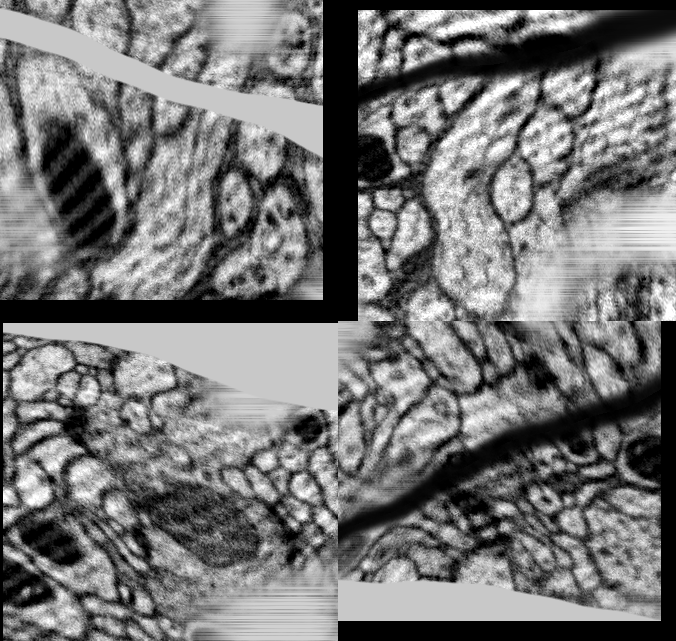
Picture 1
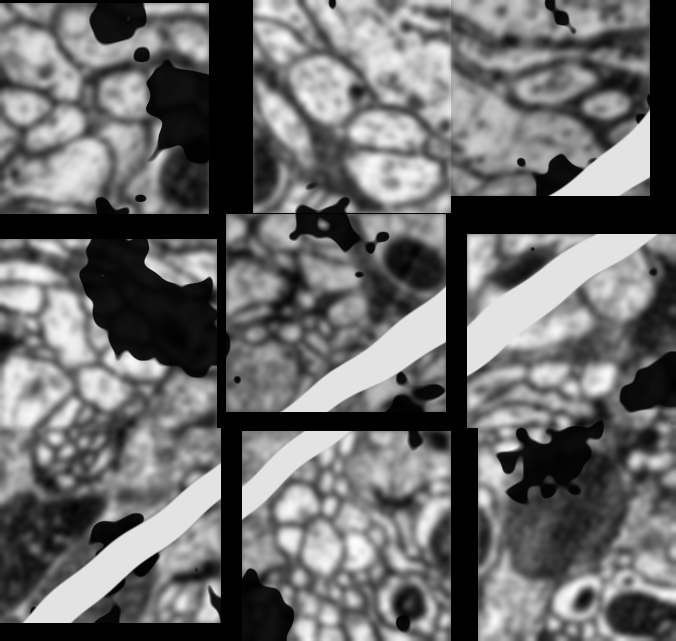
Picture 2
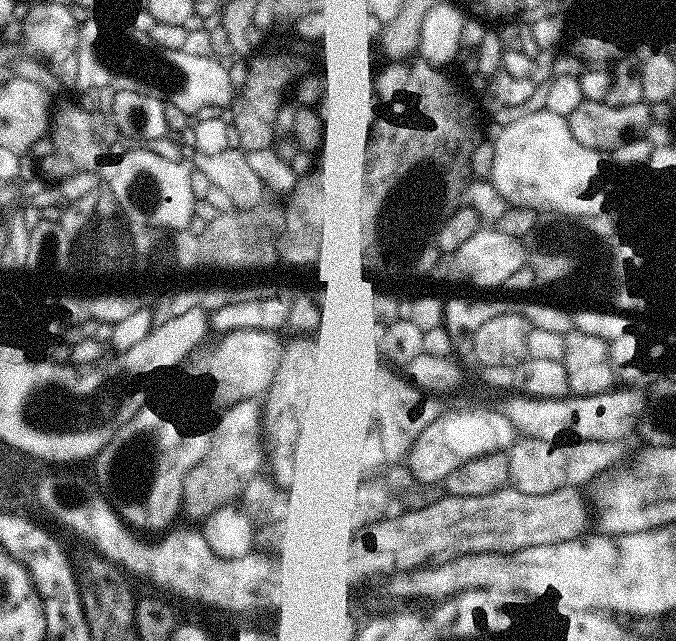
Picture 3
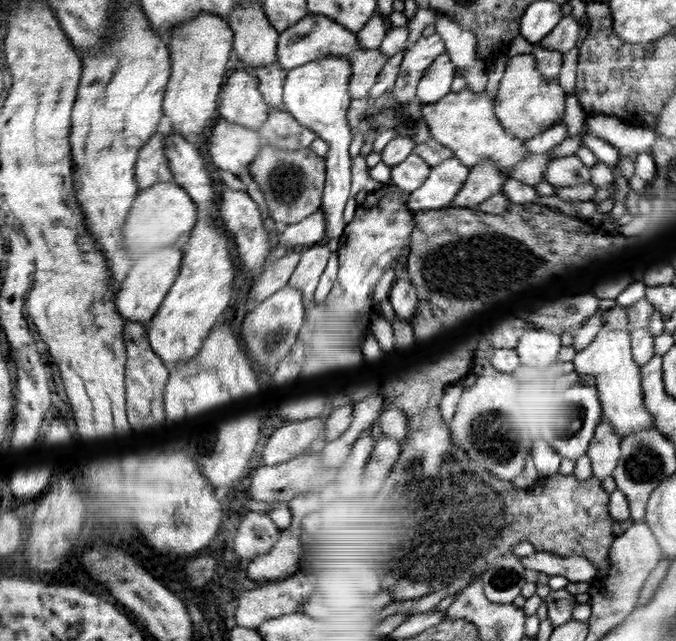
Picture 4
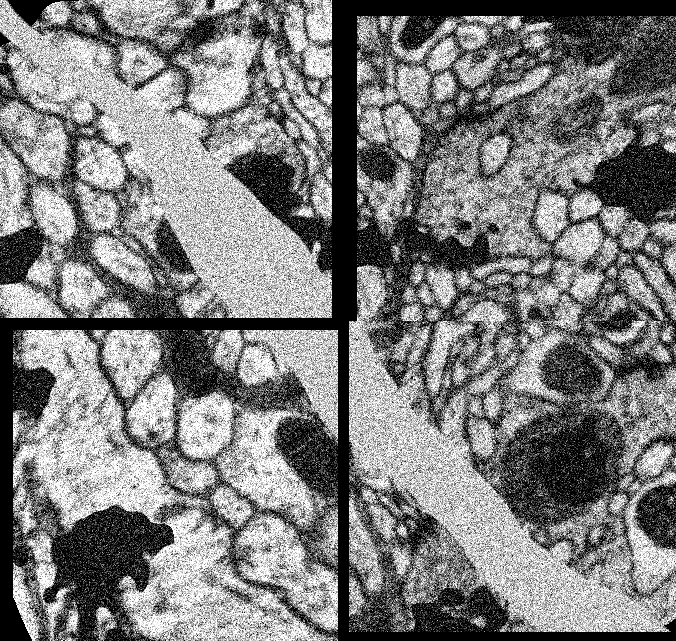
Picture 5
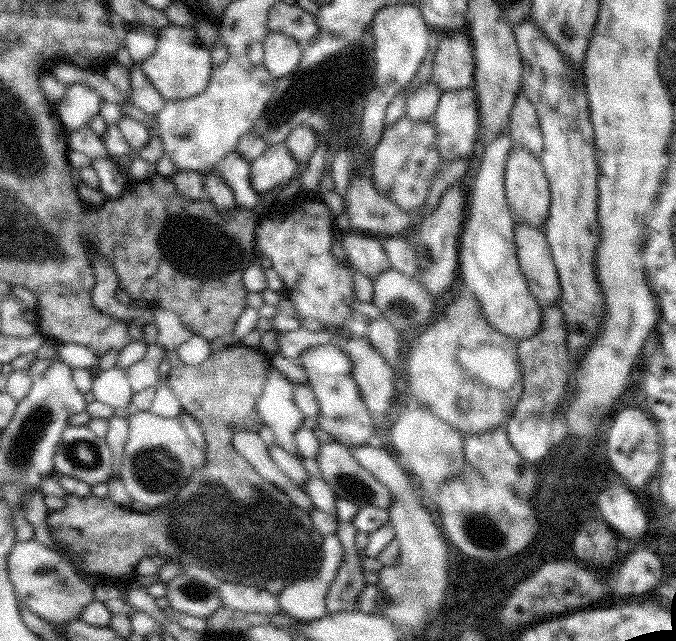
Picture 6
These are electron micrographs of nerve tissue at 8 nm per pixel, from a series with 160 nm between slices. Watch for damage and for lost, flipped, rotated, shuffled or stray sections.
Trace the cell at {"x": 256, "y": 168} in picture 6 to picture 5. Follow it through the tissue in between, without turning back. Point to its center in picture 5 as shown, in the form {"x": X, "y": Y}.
{"x": 371, "y": 127}

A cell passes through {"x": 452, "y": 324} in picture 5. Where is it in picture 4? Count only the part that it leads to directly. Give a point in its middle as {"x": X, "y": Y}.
{"x": 289, "y": 441}

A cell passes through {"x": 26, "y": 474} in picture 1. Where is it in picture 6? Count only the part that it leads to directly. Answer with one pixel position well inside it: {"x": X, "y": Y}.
{"x": 82, "y": 456}

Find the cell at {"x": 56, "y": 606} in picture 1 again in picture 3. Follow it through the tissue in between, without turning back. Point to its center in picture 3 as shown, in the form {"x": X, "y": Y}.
{"x": 3, "y": 64}

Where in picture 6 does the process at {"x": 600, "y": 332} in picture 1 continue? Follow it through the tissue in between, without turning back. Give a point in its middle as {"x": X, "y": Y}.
{"x": 353, "y": 12}

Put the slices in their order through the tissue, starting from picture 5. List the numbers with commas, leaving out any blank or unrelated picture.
5, 2, 4, 6, 3, 1

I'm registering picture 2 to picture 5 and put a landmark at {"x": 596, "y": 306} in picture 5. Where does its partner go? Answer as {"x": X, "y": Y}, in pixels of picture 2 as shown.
{"x": 381, "y": 561}

